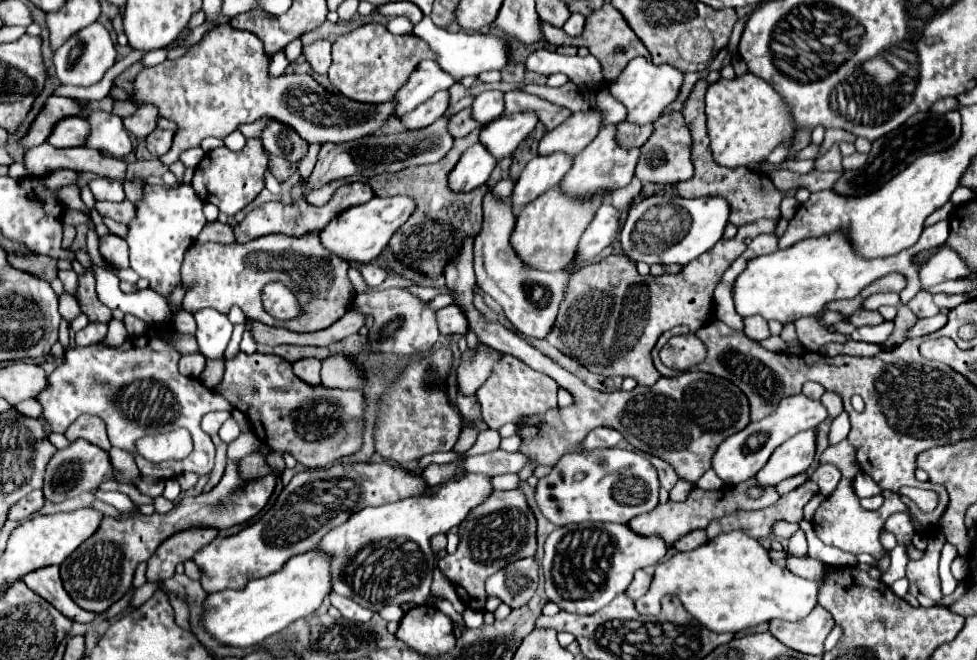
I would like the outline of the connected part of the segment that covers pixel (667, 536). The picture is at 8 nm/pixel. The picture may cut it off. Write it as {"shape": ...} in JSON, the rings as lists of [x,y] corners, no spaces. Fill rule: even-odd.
{"shape":[[[748,479],[748,481],[738,483],[738,485],[734,485],[734,487],[724,485],[724,487],[718,489],[718,491],[702,491],[700,487],[694,487],[694,489],[688,493],[686,501],[678,503],[678,501],[670,501],[670,499],[668,499],[666,503],[658,503],[656,509],[652,509],[650,513],[638,515],[638,517],[632,519],[628,525],[632,527],[632,531],[642,533],[642,535],[652,535],[652,533],[654,533],[654,535],[660,535],[660,537],[670,545],[670,543],[674,543],[676,539],[680,539],[682,535],[686,535],[686,533],[690,533],[690,531],[694,531],[694,529],[704,529],[704,527],[706,527],[712,519],[716,519],[716,517],[730,515],[730,513],[736,511],[736,509],[764,509],[764,507],[776,503],[778,497],[780,497],[780,495],[778,495],[776,487],[768,487],[768,485],[764,487],[764,485],[760,485],[756,479]],[[750,487],[762,489],[762,495],[760,495],[758,499],[748,497],[748,489],[750,489]]]}

